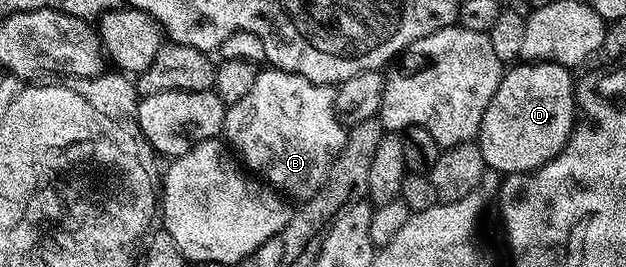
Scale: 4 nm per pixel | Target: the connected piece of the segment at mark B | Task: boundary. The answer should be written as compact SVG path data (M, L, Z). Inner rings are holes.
M257 71L254 86L250 86L250 94L246 94L242 102L227 105L222 136L227 147L239 157L249 173L263 178L285 197L303 202L318 194L318 190L326 182L333 162L339 158L340 151L346 146L349 129L338 115L337 89L333 85L315 84L293 72L267 71Z

